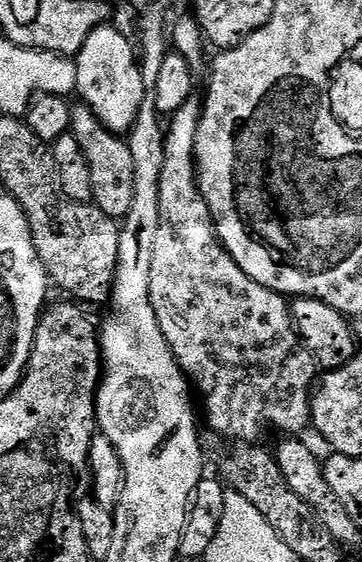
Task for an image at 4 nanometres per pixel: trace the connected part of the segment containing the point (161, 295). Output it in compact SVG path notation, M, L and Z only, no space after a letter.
M193 100L177 112L171 115L170 125L164 135L164 159L162 160L162 180L158 188L158 208L160 209L160 223L158 224L158 236L154 240L154 260L150 264L150 288L148 294L152 297L152 306L158 312L168 309L168 314L180 325L182 333L188 337L188 342L176 342L175 353L179 355L178 361L181 370L190 379L191 385L198 393L204 397L204 414L208 417L208 426L216 434L221 434L224 438L236 438L237 443L252 444L263 430L268 430L273 426L276 430L281 430L284 436L303 435L304 429L309 429L312 416L312 397L314 394L314 383L317 381L318 363L307 348L301 348L300 335L296 329L296 324L292 319L292 307L289 299L282 294L276 294L273 290L267 290L262 284L258 284L230 256L230 252L220 241L219 234L216 233L216 224L212 220L212 213L208 210L208 202L200 194L198 185L198 175L194 165L194 143L198 136L200 124L200 114L202 106L199 101Z

